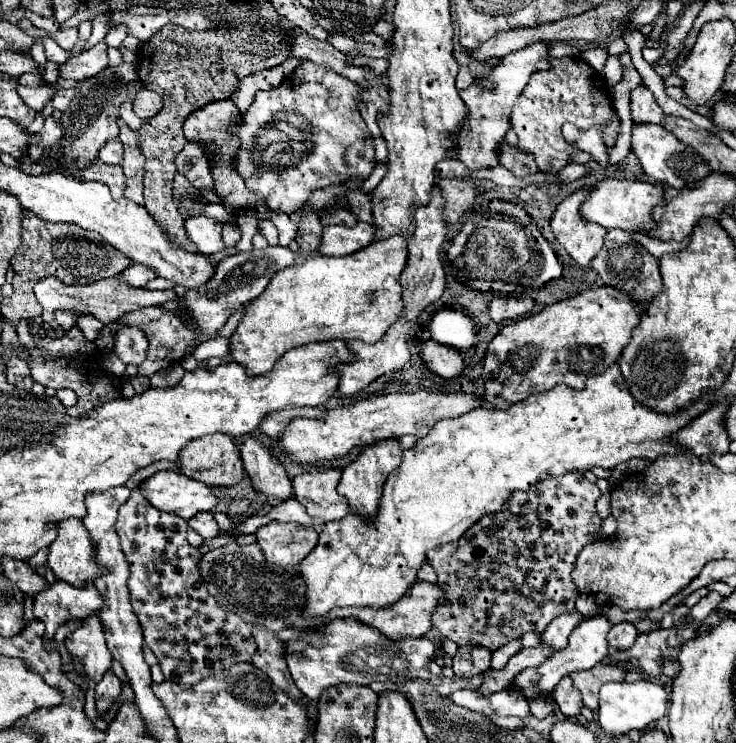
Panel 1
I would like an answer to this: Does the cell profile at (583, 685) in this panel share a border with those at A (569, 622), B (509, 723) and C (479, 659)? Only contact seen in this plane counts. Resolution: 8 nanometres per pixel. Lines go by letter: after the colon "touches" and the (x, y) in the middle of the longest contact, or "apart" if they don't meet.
A: apart
B: apart
C: apart

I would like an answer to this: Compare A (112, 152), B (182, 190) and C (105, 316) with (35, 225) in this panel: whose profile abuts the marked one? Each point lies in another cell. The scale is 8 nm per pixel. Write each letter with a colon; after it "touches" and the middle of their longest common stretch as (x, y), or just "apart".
A: apart
B: apart
C: touches (69, 284)

